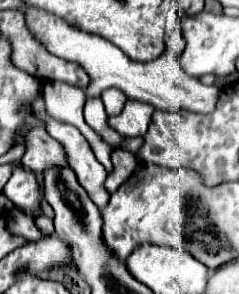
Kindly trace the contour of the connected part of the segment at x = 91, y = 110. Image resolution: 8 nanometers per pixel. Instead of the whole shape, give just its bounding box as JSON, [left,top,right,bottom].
[84,98,122,148]

